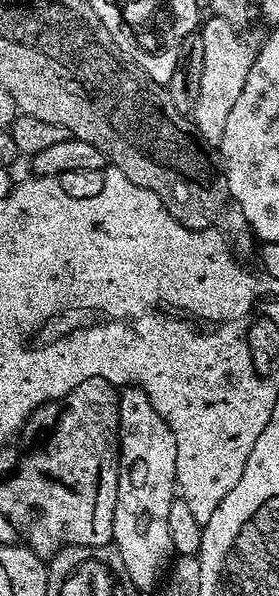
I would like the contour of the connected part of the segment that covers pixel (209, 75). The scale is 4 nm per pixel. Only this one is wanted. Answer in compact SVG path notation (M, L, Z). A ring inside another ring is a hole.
M209 18L208 32L200 35L204 46L204 64L202 65L202 86L198 89L198 101L190 116L196 124L198 133L210 144L218 145L222 133L226 133L226 120L234 110L234 104L246 85L246 77L256 60L257 40L247 39L237 28L224 19Z

